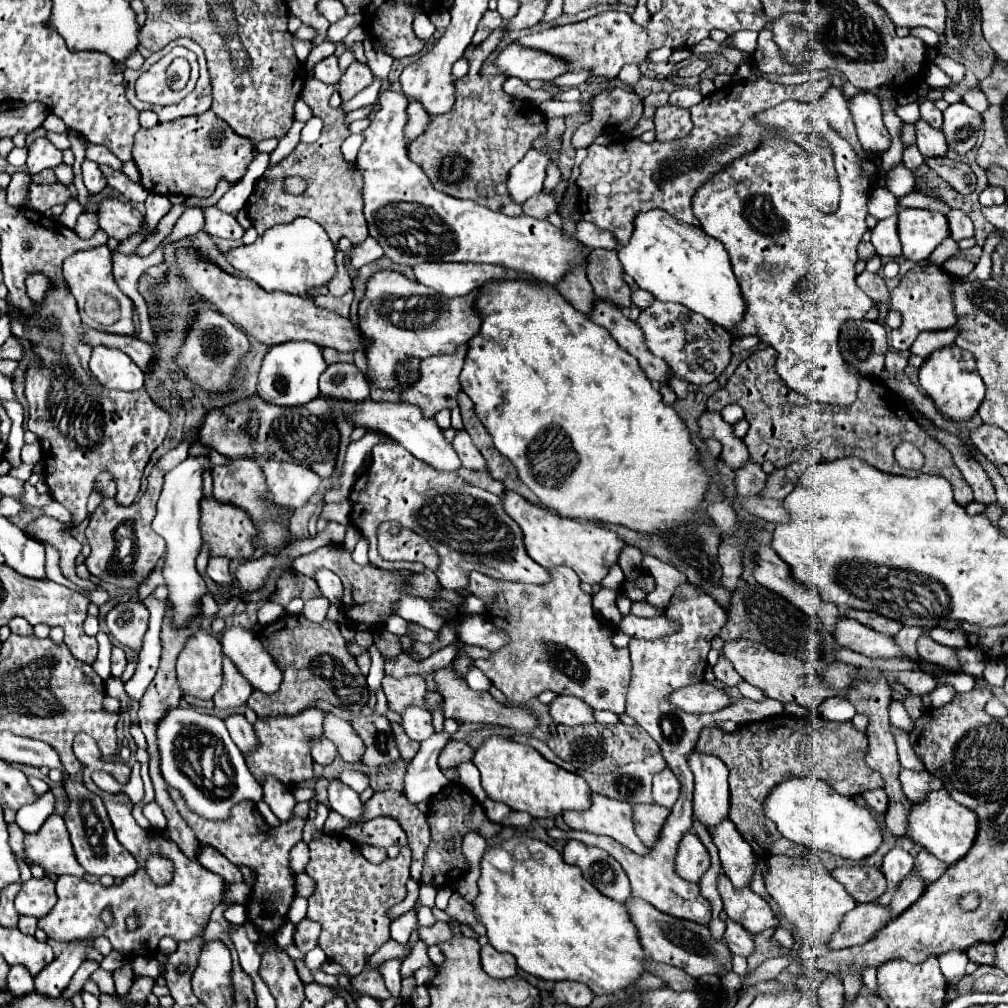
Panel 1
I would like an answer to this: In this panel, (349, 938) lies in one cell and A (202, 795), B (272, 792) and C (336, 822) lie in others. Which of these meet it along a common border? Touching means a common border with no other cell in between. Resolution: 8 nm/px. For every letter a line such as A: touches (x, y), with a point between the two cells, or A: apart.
A: apart
B: apart
C: touches (334, 834)

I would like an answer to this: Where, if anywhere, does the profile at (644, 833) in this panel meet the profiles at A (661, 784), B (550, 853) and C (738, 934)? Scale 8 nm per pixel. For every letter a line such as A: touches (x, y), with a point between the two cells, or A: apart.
A: touches (661, 805)
B: apart
C: apart

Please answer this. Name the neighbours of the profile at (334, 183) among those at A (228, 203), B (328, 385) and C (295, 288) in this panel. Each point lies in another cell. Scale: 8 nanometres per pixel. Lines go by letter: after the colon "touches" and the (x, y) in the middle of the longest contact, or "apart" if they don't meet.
A: touches (250, 194)
B: apart
C: touches (306, 217)

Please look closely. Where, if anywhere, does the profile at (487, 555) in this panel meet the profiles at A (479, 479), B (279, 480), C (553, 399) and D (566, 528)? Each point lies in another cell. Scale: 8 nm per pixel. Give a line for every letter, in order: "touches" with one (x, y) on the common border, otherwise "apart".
A: touches (476, 486)
B: apart
C: apart
D: touches (521, 536)

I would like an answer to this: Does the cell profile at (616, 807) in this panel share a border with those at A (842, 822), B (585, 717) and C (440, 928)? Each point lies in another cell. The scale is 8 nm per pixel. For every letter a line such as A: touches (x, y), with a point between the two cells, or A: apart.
A: apart
B: apart
C: apart

